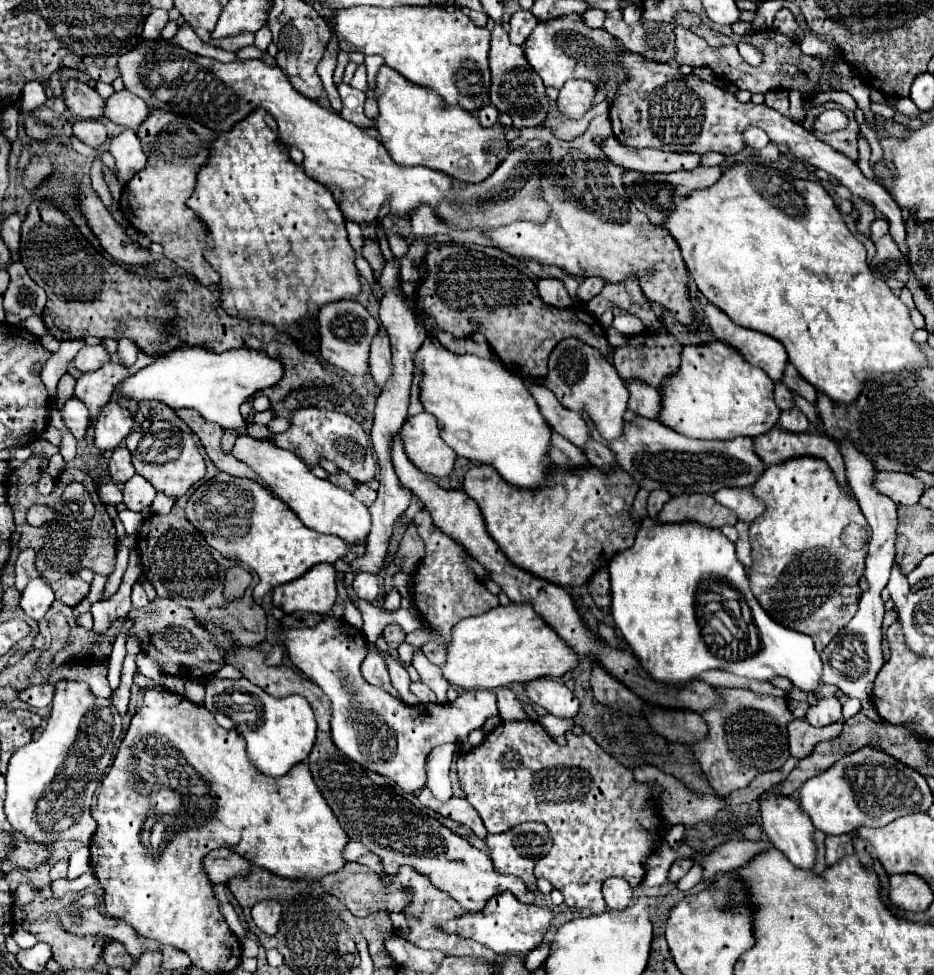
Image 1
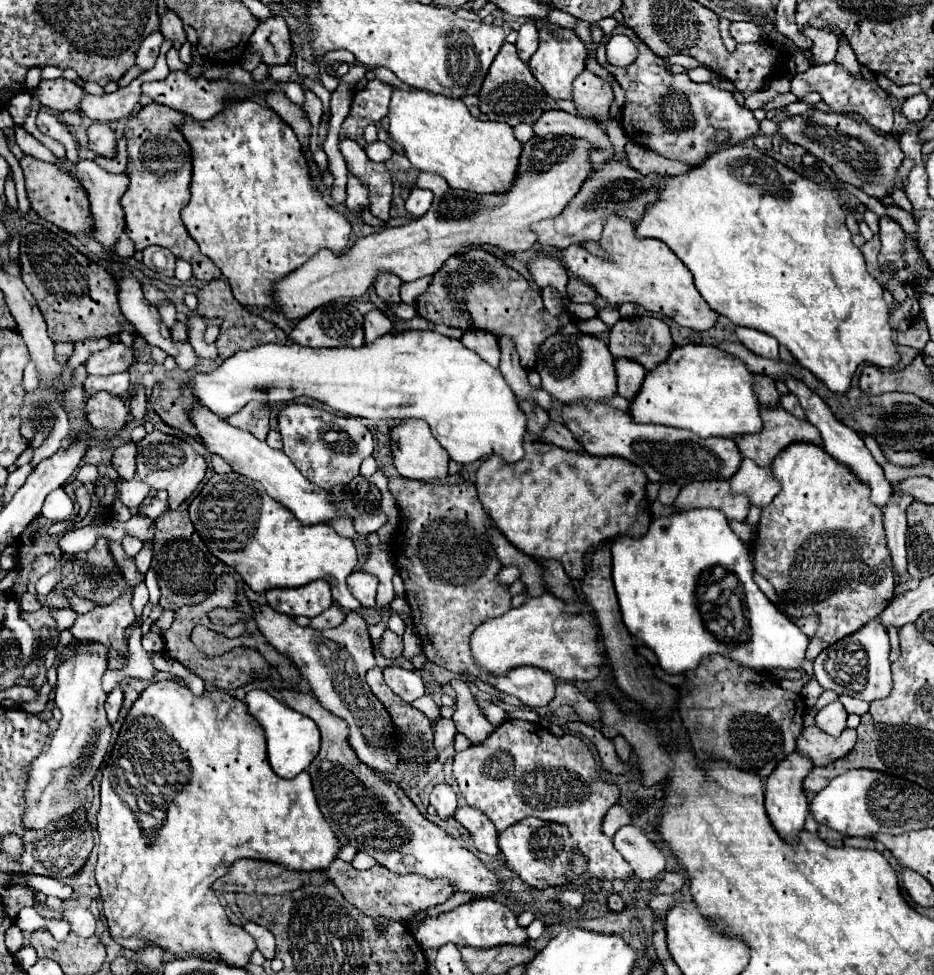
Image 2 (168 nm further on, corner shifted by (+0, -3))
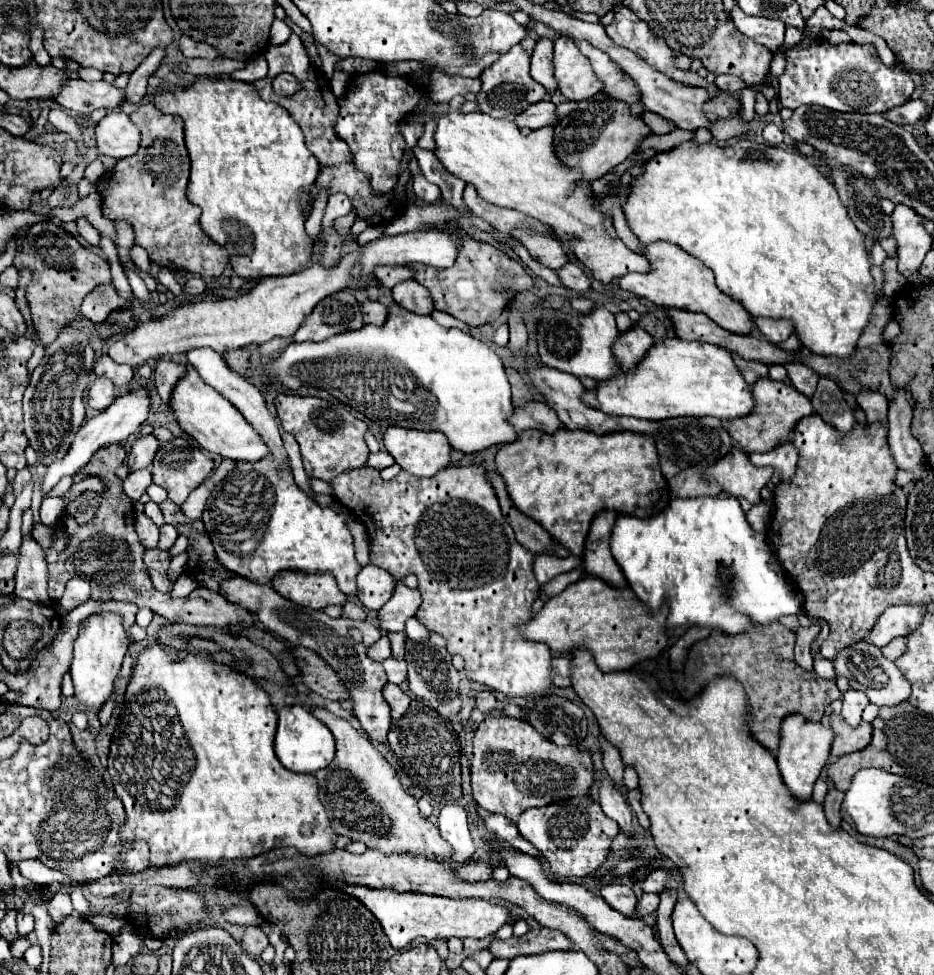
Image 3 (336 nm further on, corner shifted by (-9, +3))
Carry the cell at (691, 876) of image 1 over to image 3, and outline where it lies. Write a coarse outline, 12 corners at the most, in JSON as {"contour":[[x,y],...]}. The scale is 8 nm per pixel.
{"contour":[[642,894],[636,914],[646,916],[658,908],[658,894]]}

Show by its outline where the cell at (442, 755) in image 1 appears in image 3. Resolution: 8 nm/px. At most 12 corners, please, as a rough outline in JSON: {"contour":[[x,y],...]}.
{"contour":[[446,804],[438,816],[454,866],[470,862],[476,846],[466,810]]}

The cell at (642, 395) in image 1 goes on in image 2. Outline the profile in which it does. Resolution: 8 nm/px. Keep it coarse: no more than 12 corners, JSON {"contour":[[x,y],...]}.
{"contour":[[617,360],[617,392],[631,402],[647,372],[633,360]]}

